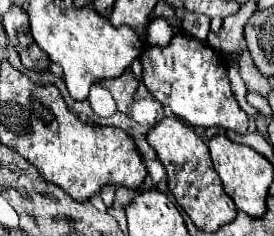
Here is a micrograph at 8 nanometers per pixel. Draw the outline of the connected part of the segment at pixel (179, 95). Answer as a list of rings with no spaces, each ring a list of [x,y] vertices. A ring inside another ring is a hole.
[[[173,33],[167,47],[143,47],[143,83],[149,93],[191,127],[225,127],[247,133],[247,113],[239,107],[227,77],[227,59],[205,41],[187,33]]]

